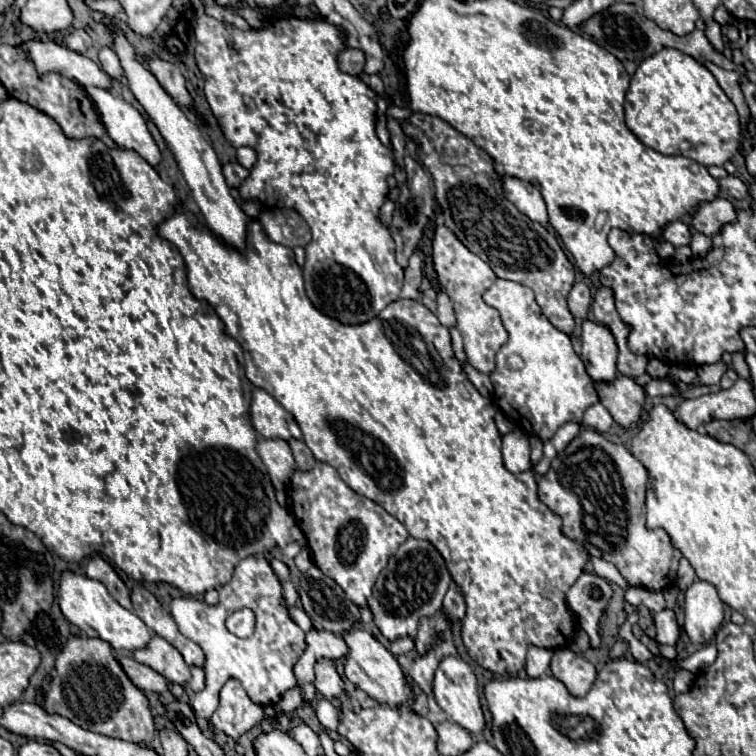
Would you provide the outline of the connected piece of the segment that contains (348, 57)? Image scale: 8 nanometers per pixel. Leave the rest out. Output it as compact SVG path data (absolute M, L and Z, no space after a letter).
M347 49L339 55L339 67L341 71L349 75L361 75L365 67L365 53L361 49Z

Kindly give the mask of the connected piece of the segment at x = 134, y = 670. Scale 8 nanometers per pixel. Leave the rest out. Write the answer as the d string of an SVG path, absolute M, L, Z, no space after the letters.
M117 655L117 661L121 663L123 671L127 673L127 677L131 679L131 683L135 687L139 687L141 691L155 691L155 693L163 693L167 689L167 681L155 673L151 667L137 663L133 657L129 655Z

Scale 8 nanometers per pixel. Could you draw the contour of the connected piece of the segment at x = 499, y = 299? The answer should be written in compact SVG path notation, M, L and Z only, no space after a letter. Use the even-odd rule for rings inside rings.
M497 279L483 299L501 313L503 325L509 331L509 341L497 352L496 368L490 374L497 405L511 421L529 435L537 435L543 443L549 441L563 423L573 421L583 425L585 409L595 405L599 395L583 361L573 351L571 337L549 323L535 301L535 293L521 283ZM515 355L519 357L517 365L511 361Z

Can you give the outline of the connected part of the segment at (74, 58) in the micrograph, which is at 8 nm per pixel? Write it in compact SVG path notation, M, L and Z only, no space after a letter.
M27 41L23 43L23 49L35 61L39 73L57 71L83 87L99 87L107 91L113 87L111 77L103 73L97 63L53 41Z

